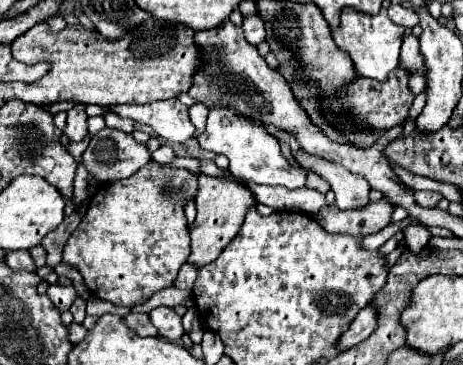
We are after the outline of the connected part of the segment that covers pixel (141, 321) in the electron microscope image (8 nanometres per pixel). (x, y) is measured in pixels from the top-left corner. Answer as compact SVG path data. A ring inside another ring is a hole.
M129 313L129 315L125 317L125 321L127 321L127 325L129 325L131 329L135 329L139 335L159 335L157 329L153 327L153 323L149 321L149 317L147 317L145 313Z

